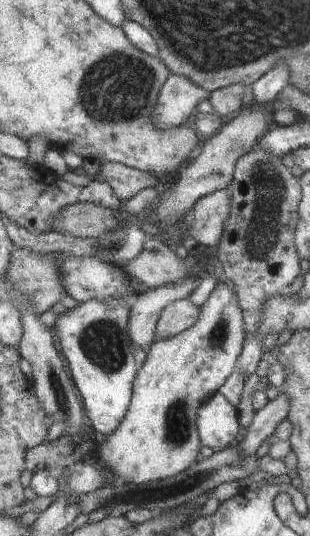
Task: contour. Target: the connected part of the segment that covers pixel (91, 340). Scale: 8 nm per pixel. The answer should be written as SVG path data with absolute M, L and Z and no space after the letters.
M117 298L110 303L99 300L80 302L64 314L57 316L54 327L59 332L59 346L67 356L72 378L83 396L88 418L97 434L110 436L121 426L133 400L135 344L129 338L131 309Z

